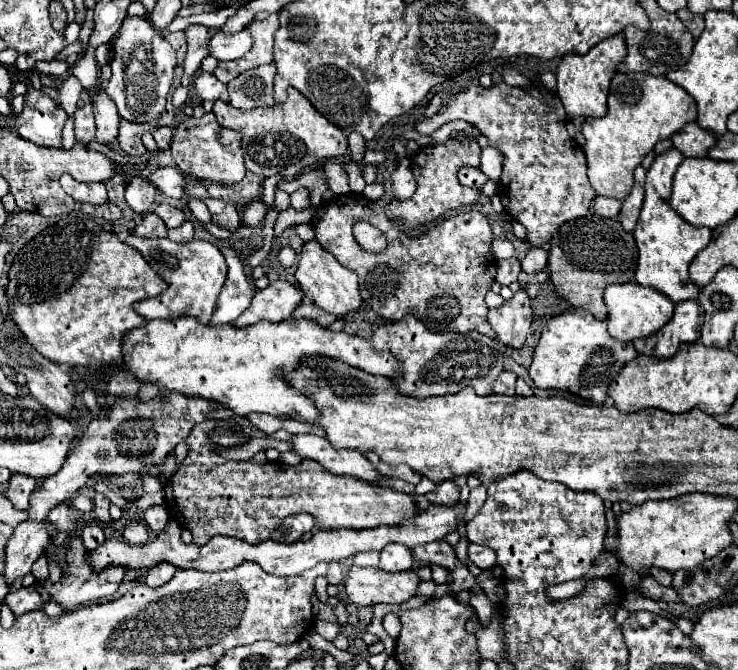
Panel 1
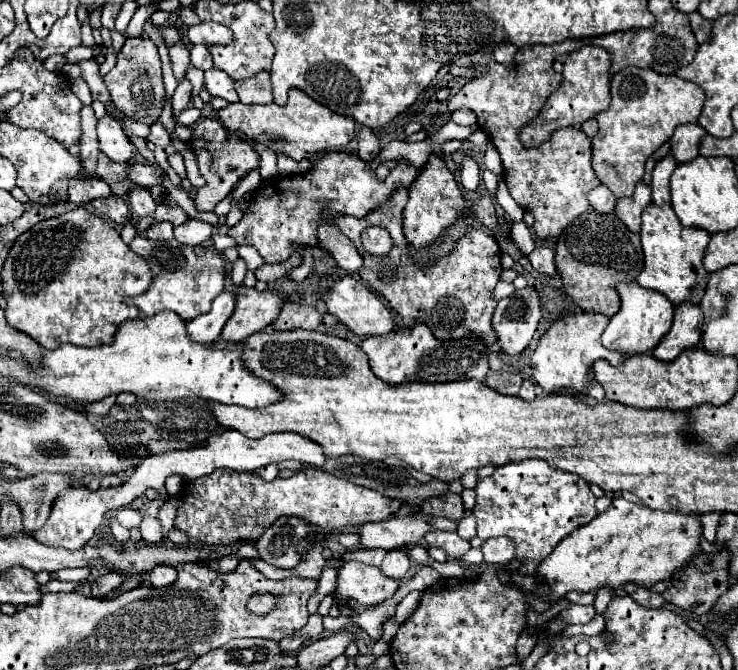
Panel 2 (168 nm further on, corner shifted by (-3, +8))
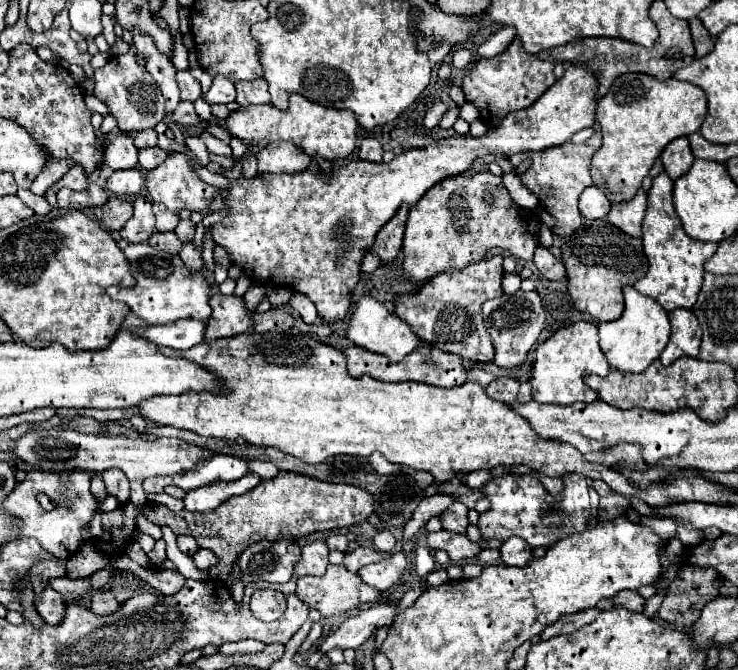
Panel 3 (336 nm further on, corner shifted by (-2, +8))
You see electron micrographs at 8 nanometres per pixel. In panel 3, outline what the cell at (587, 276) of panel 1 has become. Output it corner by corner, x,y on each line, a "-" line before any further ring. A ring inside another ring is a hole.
606,219
588,221
576,233
570,235
562,247
562,263
568,275
568,291
574,307
586,313
592,321
614,321
624,311
622,287
634,285
646,275
646,255
642,251
642,239
634,239

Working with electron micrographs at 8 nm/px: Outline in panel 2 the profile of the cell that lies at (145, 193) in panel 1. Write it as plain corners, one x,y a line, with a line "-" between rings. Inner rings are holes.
133,187
129,193
129,203
131,203
131,219
129,223
141,233
153,223
153,211
157,203
153,201
149,189
143,187

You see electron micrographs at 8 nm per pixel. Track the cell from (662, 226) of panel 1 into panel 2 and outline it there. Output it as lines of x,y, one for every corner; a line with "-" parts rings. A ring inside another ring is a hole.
667,155
663,159
659,159
653,169
653,181
651,181
653,199
651,199
651,205
645,207
645,211
643,211
643,217
641,217
643,225
641,225
641,233
639,233
641,245
643,245
643,255
645,255
645,265
637,277
637,283
641,287
663,293
669,301
679,305
679,303
691,299
695,287
697,287
697,297
701,297
705,293
707,281
703,281
705,279
703,275
707,275
707,271
703,269
701,259
703,259
711,233
707,233
703,229
695,229
695,227
693,229
683,227
679,217
675,215
675,211
671,207
671,197
669,197
669,177
675,167
677,167
675,157

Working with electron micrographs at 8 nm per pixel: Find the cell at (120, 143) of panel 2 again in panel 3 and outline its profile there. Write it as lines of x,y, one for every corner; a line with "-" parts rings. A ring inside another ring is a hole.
118,135
104,149
104,163
114,169
134,169
138,165
138,149
134,149
134,141
130,135

